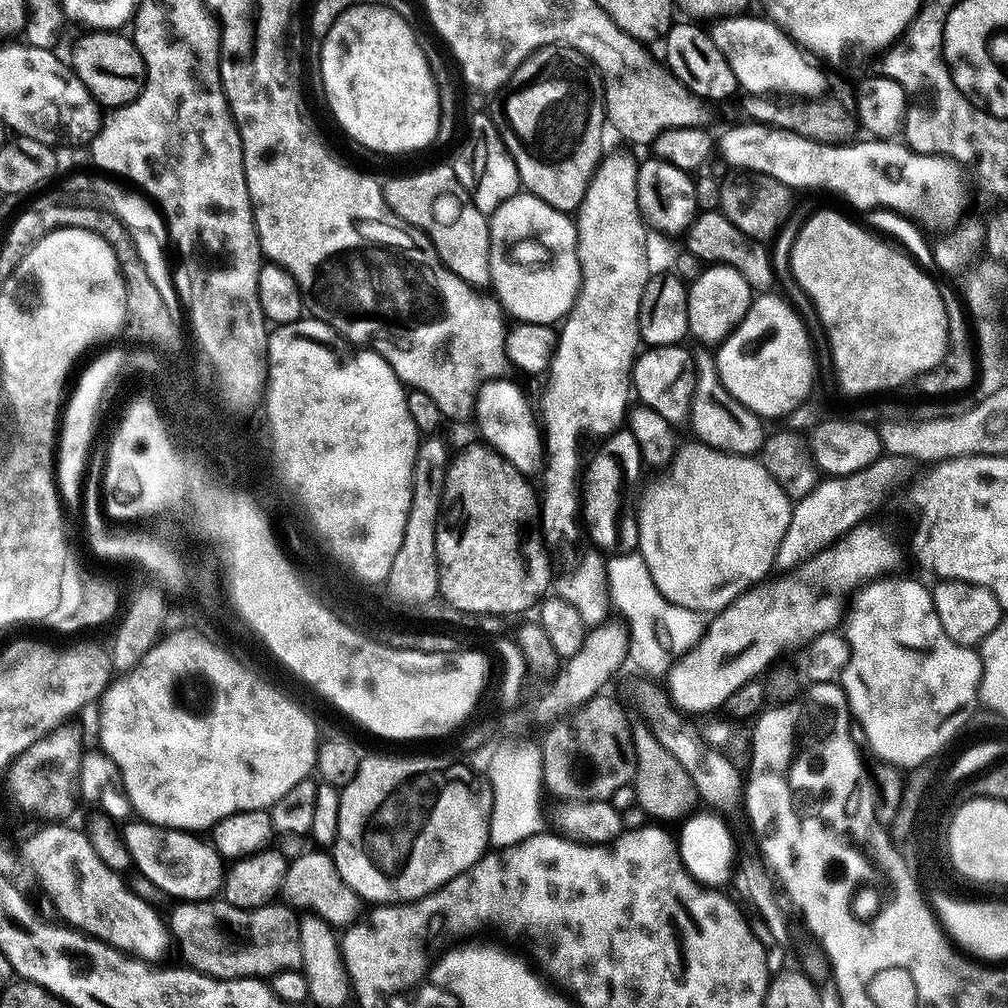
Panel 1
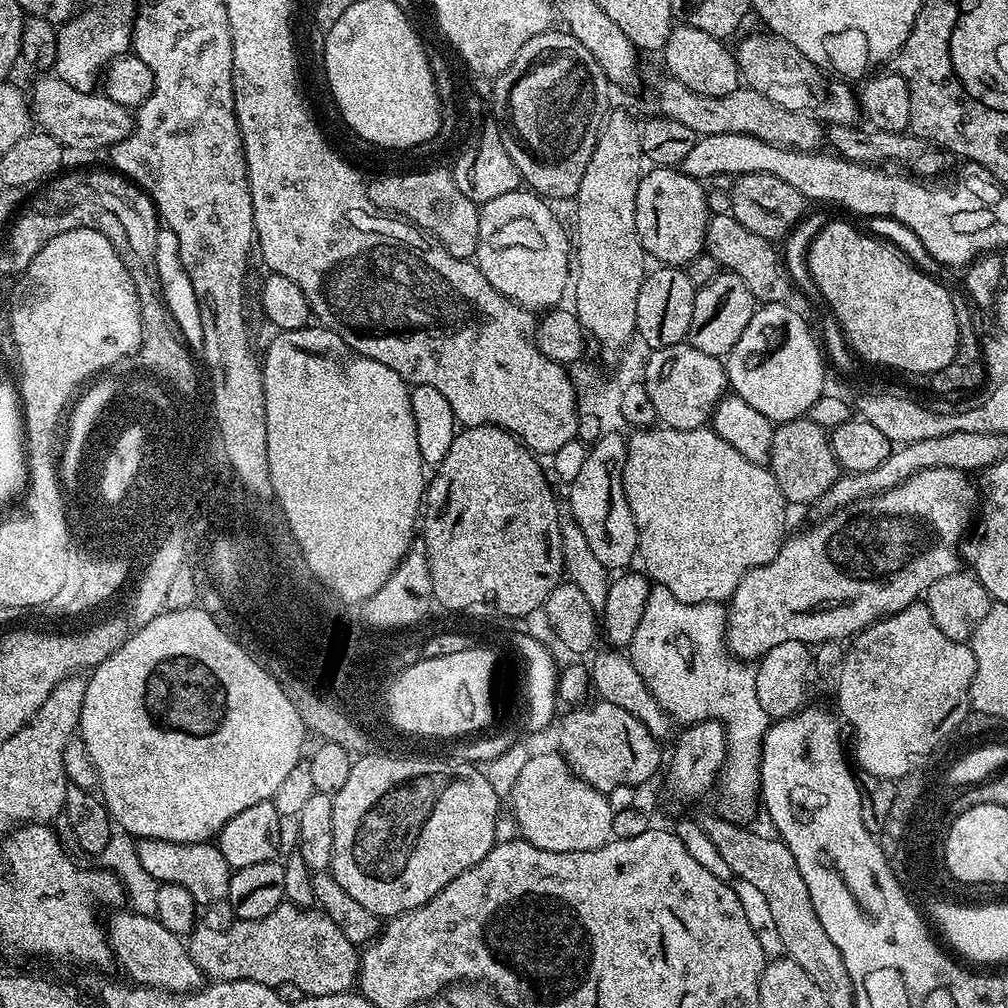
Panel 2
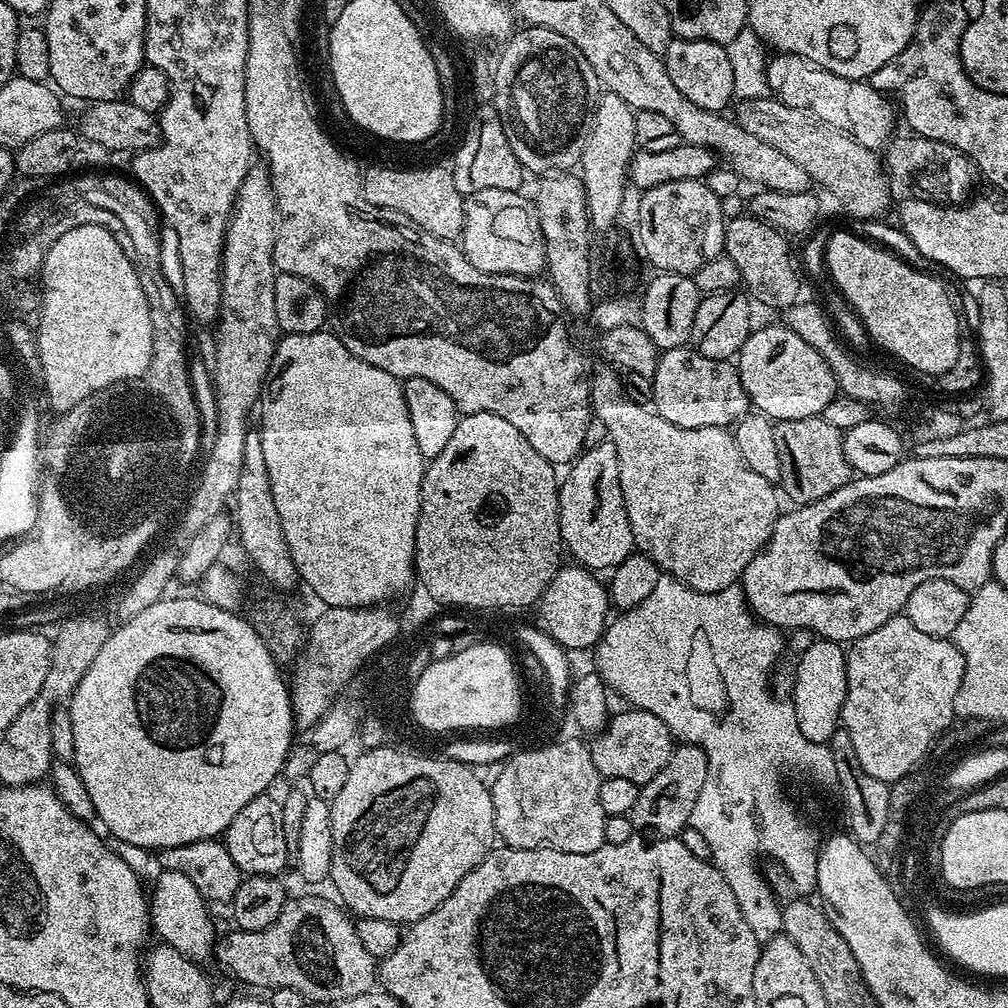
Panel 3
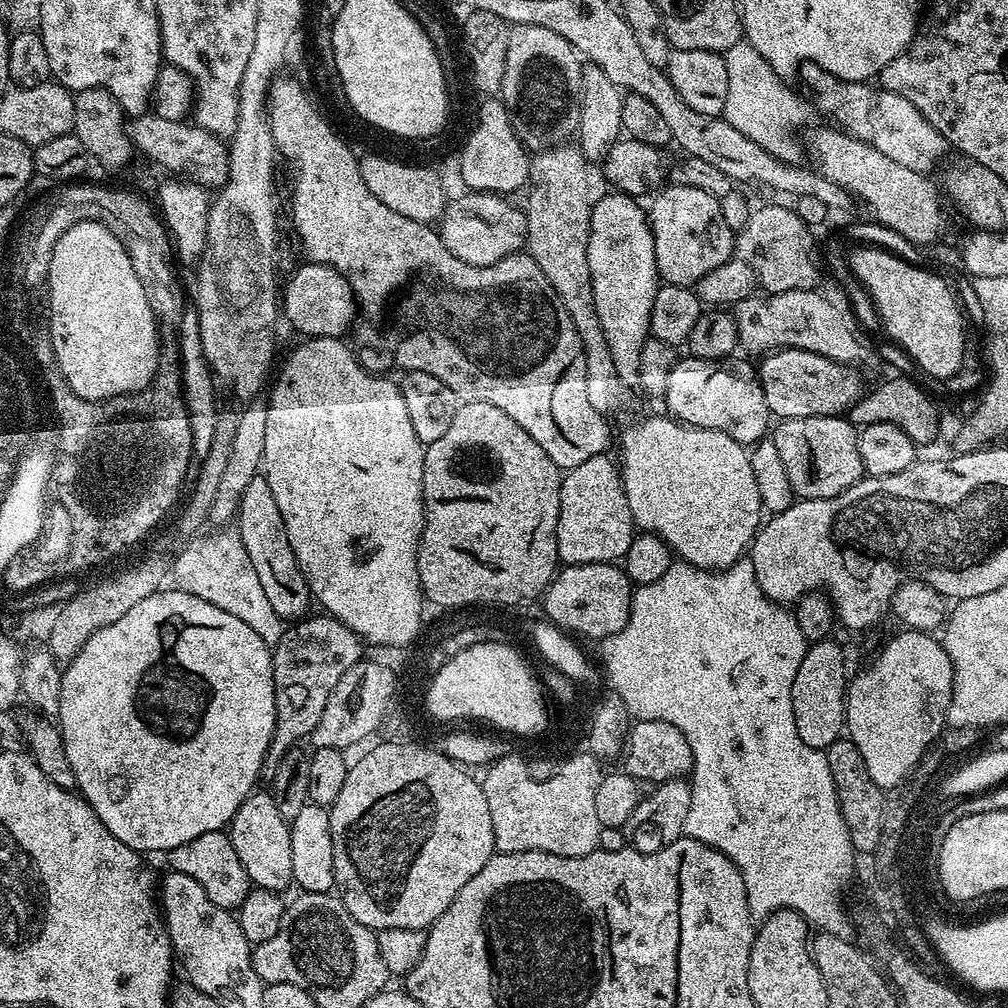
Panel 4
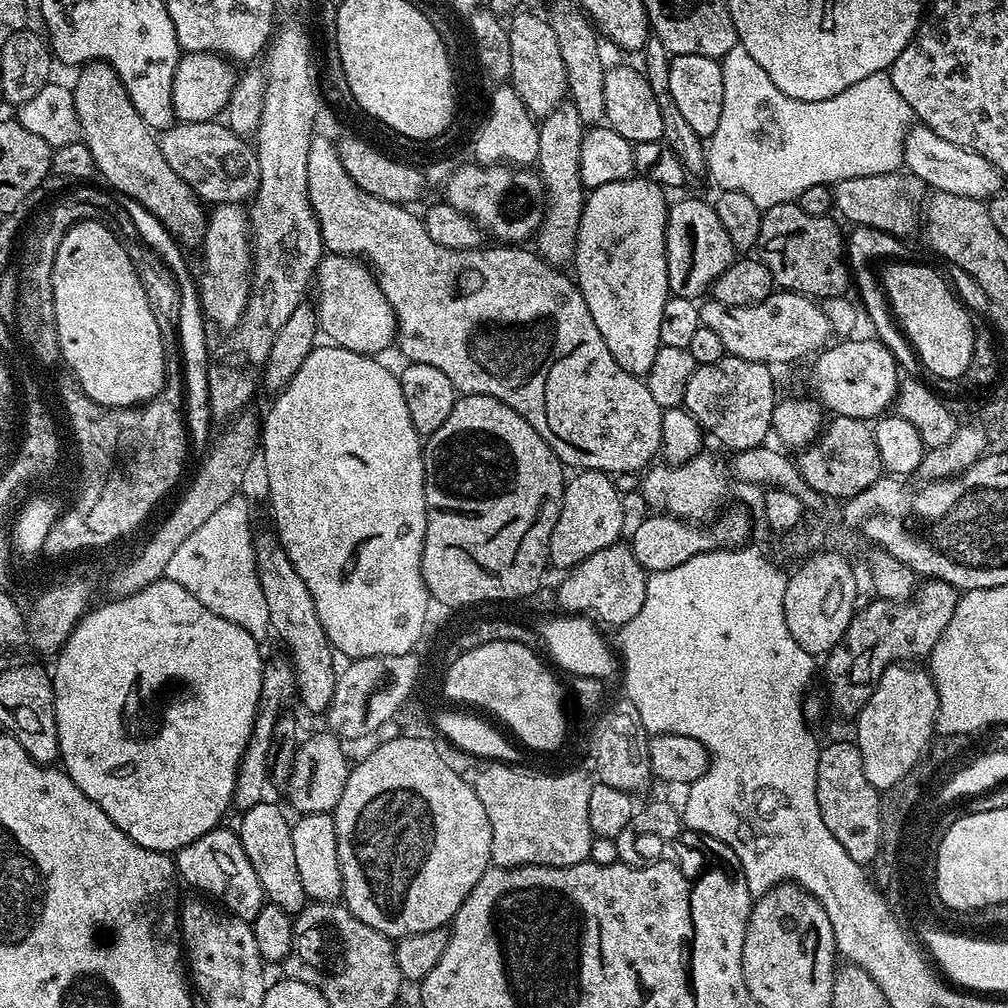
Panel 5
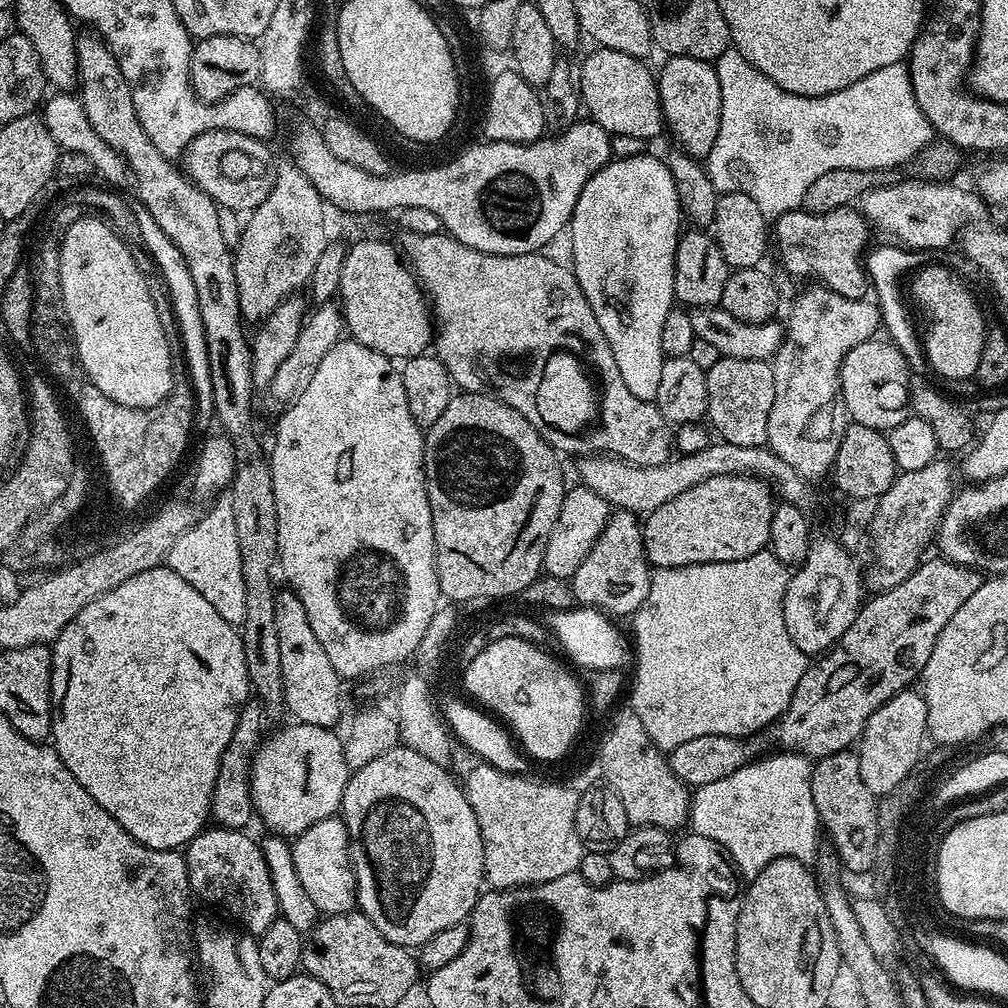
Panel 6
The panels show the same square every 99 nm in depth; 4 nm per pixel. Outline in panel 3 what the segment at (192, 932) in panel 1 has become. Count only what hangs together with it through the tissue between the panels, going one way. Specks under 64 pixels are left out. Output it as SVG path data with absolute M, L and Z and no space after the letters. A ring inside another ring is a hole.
M300 896L297 900L289 899L282 914L278 914L278 918L270 926L266 926L266 930L232 930L224 940L224 949L220 952L221 962L246 984L253 984L254 987L265 990L293 988L309 1001L317 1000L324 1006L373 991L378 984L377 957L372 956L370 950L366 950L366 946L362 946L362 938L358 938L353 917L335 899L332 900L327 900L324 896Z

